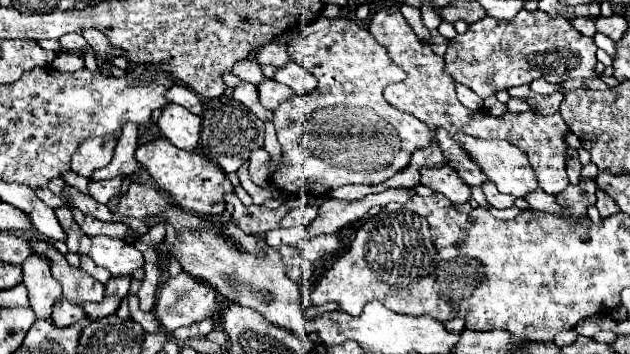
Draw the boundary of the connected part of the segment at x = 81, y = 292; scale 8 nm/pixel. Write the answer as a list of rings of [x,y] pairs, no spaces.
[[[31,242],[31,246],[33,246],[33,252],[39,252],[39,254],[45,254],[51,258],[53,278],[63,286],[63,296],[71,304],[103,300],[105,286],[101,282],[97,282],[93,276],[89,276],[85,270],[69,266],[65,256],[59,254],[53,244]]]

